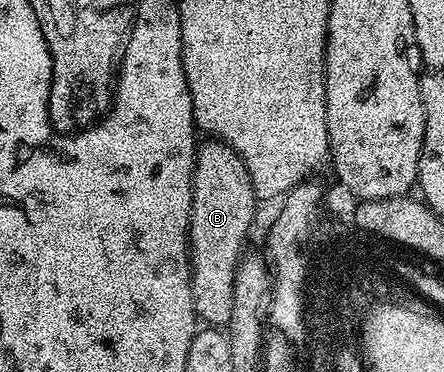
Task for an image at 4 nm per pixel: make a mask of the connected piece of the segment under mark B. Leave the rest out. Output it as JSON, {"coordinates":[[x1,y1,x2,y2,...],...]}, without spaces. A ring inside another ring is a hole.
{"coordinates":[[215,137,204,142,197,146,196,163,192,167,192,204,188,222,192,304,205,324,227,325,232,320,236,267,246,251,244,242,252,231,258,200,250,173,236,150]]}

